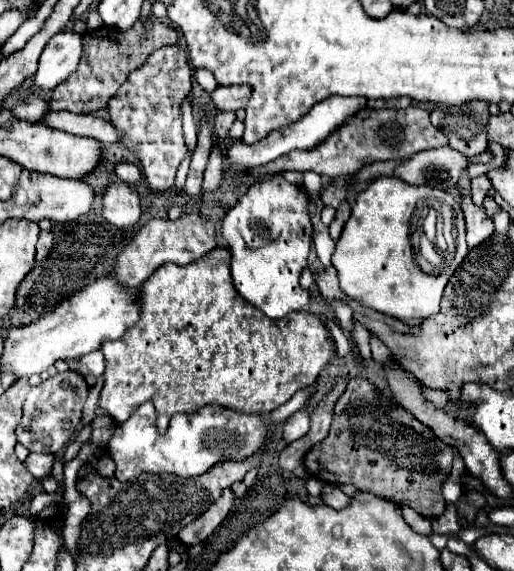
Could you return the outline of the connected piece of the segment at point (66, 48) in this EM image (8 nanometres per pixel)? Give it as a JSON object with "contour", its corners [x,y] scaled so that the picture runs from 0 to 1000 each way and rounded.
{"contour":[[[115,56],[107,60],[76,102],[76,123],[68,126],[68,151],[76,158],[103,158],[126,137],[134,137],[158,102],[158,60]]]}

